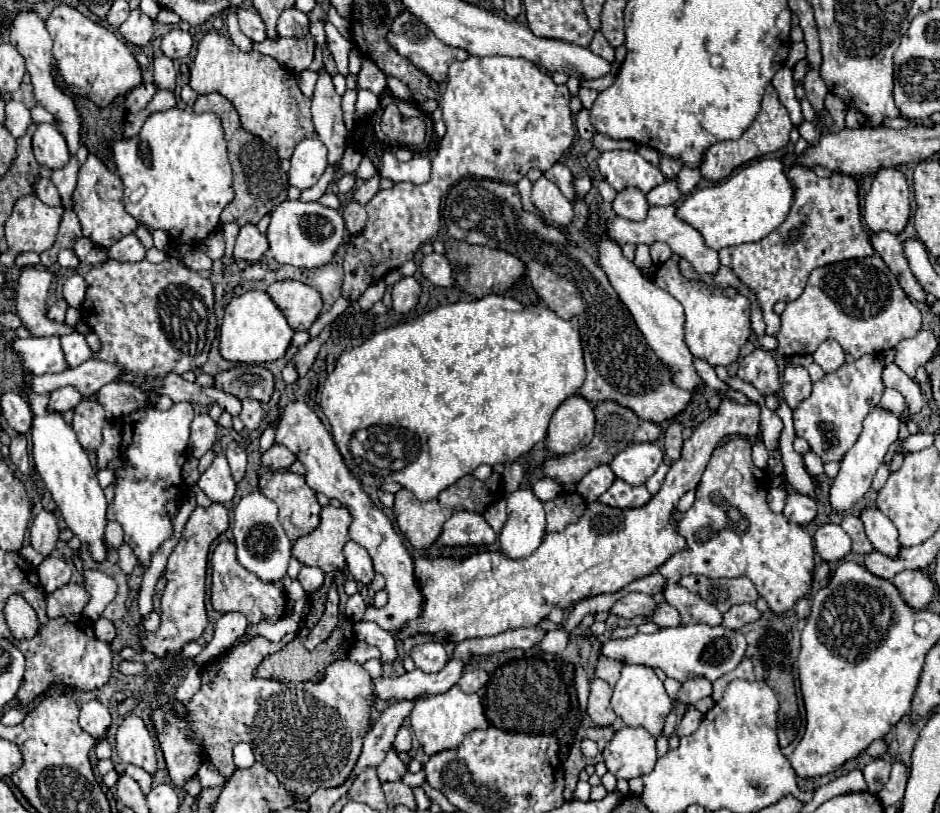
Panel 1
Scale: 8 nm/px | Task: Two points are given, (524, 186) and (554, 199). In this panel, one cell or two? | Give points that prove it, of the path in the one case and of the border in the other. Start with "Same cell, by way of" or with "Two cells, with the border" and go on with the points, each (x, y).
Two cells, with the border (533, 181), (533, 188), (531, 191), (532, 204), (534, 204), (534, 206), (536, 206), (536, 208), (540, 211), (540, 215)

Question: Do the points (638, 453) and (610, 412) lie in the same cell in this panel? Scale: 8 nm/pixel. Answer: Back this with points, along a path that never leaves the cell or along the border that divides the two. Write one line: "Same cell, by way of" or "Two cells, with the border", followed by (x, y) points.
Two cells, with the border (610, 465), (612, 463), (612, 460), (618, 454), (620, 454), (621, 451), (624, 451), (626, 448), (628, 448), (628, 446), (644, 442), (654, 443)

